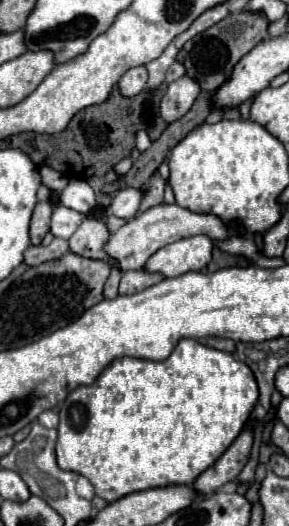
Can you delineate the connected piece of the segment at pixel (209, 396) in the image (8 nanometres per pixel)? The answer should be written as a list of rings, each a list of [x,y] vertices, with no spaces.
[[[185,338],[181,340],[175,350],[171,352],[171,356],[163,362],[153,362],[153,360],[141,360],[141,358],[115,358],[99,376],[93,384],[89,386],[79,386],[73,392],[69,392],[69,396],[65,398],[61,410],[59,410],[59,438],[57,438],[57,464],[61,470],[69,470],[69,472],[77,472],[81,476],[85,476],[93,486],[95,486],[95,494],[101,496],[107,502],[115,502],[131,492],[141,492],[141,490],[149,490],[149,488],[159,488],[159,486],[169,486],[169,484],[187,484],[191,486],[197,476],[201,472],[205,472],[229,446],[231,442],[241,434],[241,430],[245,428],[251,410],[255,406],[259,398],[259,388],[257,382],[249,370],[249,366],[241,360],[237,360],[235,356],[231,356],[229,352],[221,352],[215,348],[207,348],[203,344],[199,344],[197,340]]]

